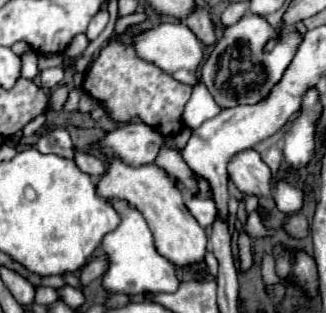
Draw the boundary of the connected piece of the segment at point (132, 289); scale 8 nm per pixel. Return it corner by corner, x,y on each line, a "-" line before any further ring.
119,198
109,200
109,204
121,216
121,224
113,232
105,234
101,240
101,248
109,260
109,266
101,278
103,290
109,294
129,294
129,296
149,294
149,292
153,292
153,294
175,292
175,288
179,284
179,282
175,282
175,266
161,254
157,254
151,230
147,226
145,218
141,216
141,212
131,208
125,200
119,200

